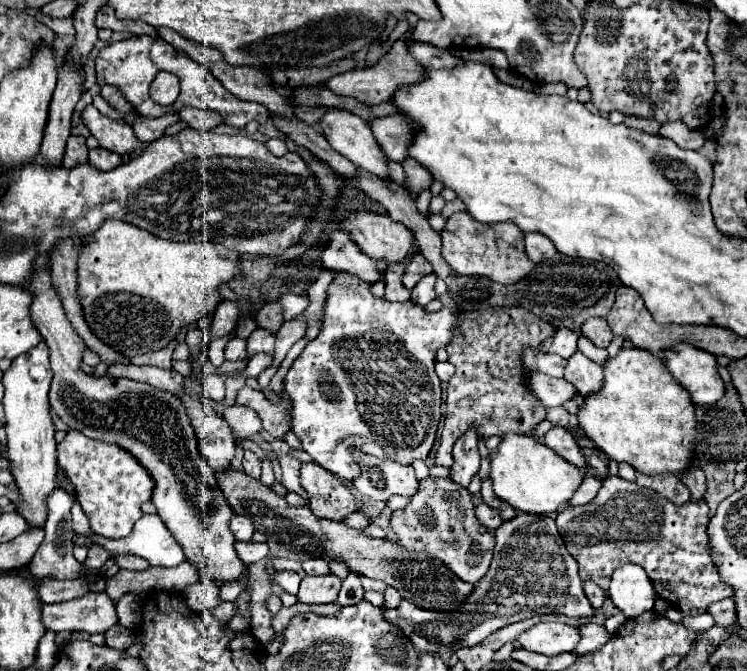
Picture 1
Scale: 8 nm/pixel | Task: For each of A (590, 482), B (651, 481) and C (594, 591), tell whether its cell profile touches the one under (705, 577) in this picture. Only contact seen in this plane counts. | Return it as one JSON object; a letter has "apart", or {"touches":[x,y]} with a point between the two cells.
{"A":{"touches":[591,500]},"B":{"touches":[661,494]},"C":{"touches":[596,584]}}

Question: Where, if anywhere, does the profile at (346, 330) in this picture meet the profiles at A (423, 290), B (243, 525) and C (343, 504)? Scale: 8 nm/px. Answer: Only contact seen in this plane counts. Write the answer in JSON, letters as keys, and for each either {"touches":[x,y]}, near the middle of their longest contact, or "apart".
{"A":{"touches":[417,302]},"B":"apart","C":{"touches":[330,471]}}

